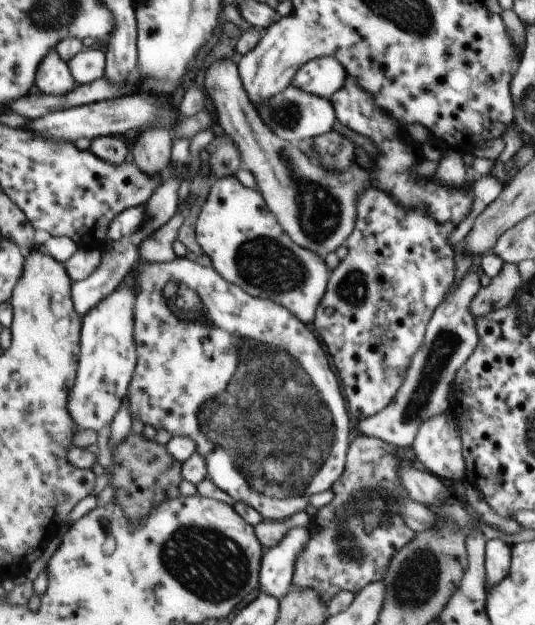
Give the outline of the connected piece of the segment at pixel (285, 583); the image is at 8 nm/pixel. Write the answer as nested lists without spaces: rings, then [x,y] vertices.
[[[293,527],[277,547],[264,550],[261,562],[261,591],[278,600],[283,599],[292,587],[293,572],[299,553],[305,549],[310,538],[310,528]]]

